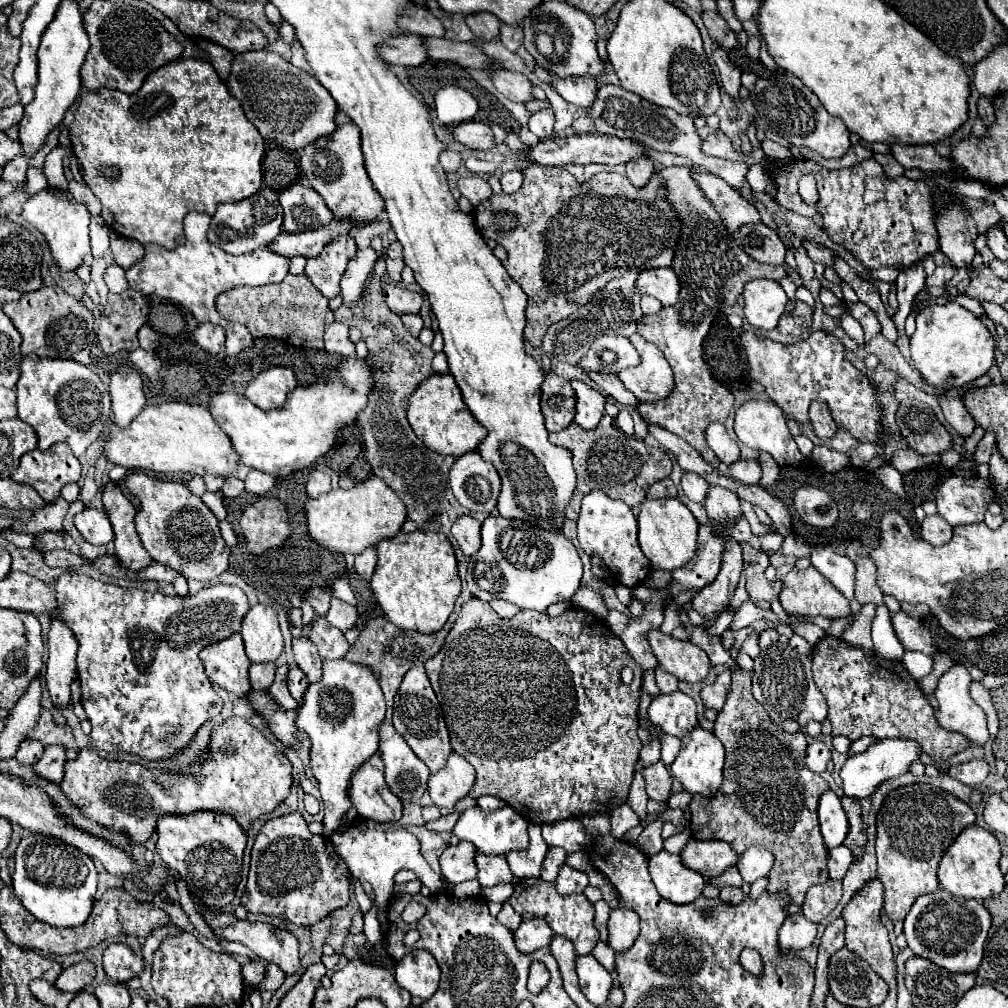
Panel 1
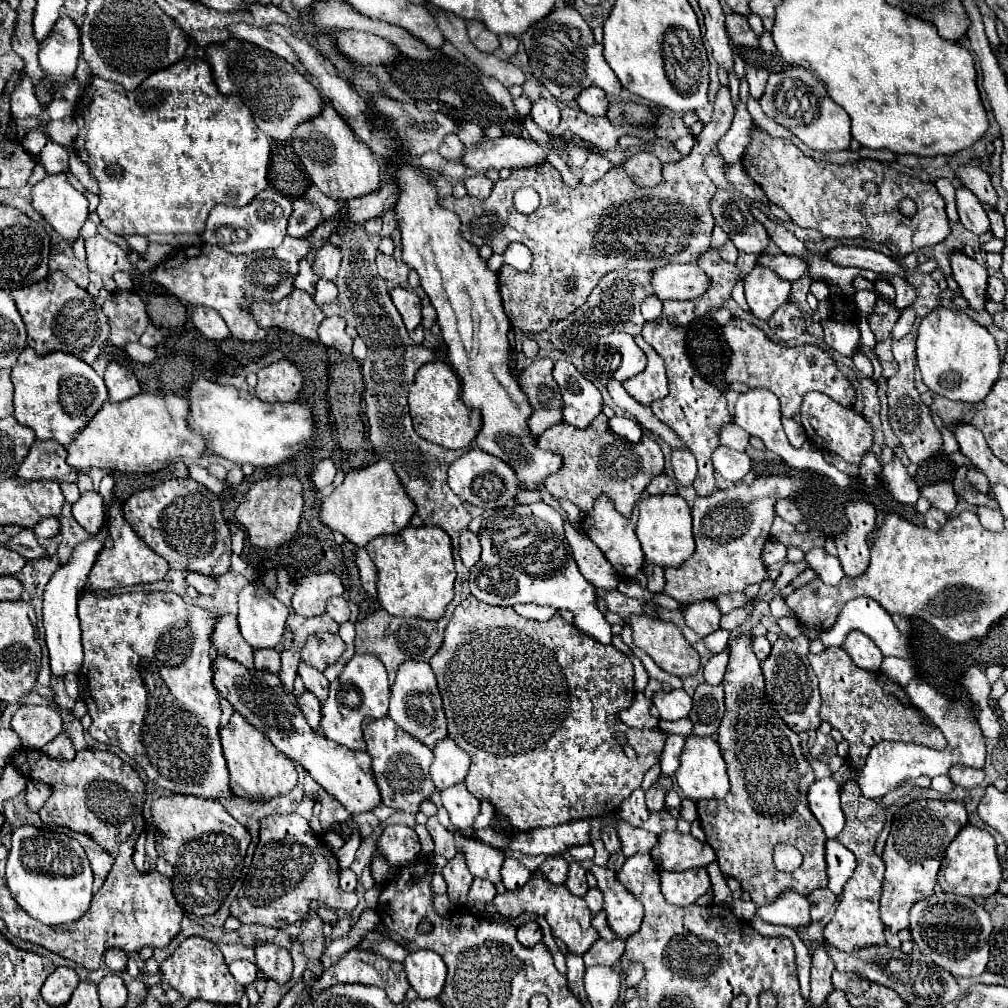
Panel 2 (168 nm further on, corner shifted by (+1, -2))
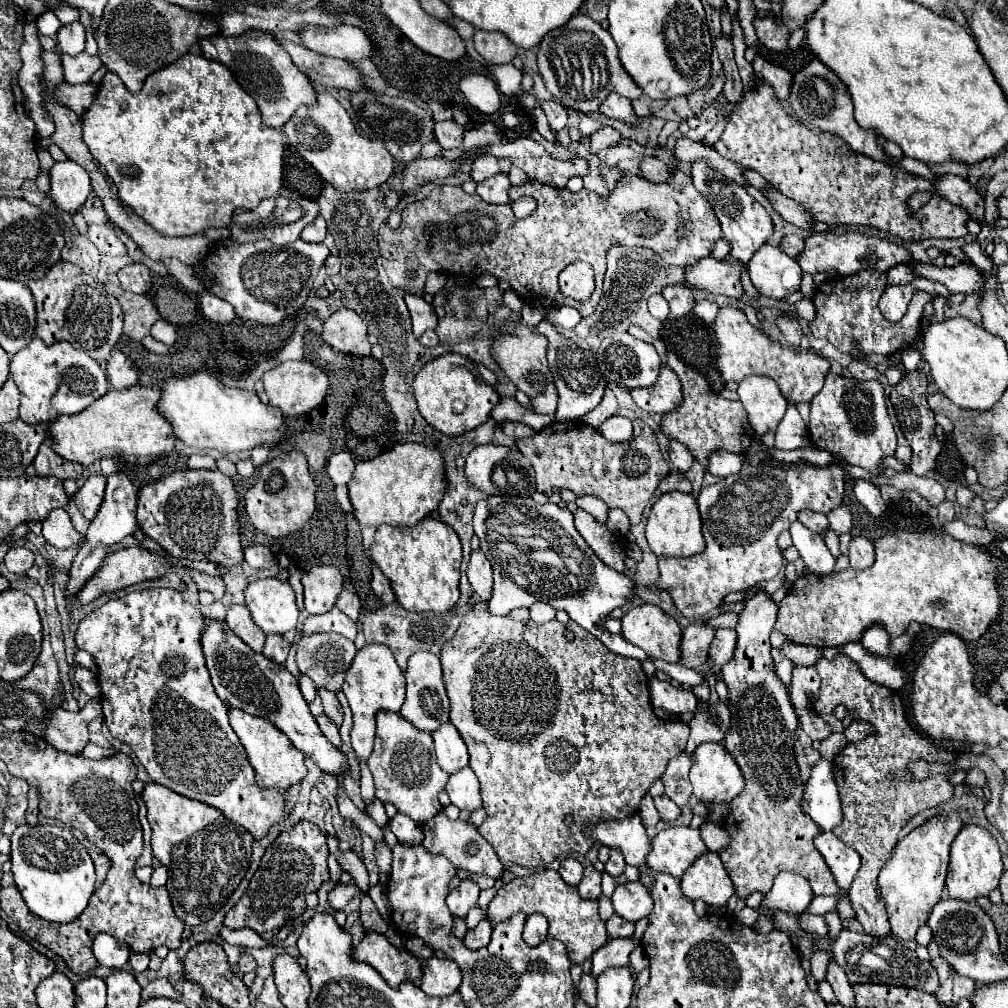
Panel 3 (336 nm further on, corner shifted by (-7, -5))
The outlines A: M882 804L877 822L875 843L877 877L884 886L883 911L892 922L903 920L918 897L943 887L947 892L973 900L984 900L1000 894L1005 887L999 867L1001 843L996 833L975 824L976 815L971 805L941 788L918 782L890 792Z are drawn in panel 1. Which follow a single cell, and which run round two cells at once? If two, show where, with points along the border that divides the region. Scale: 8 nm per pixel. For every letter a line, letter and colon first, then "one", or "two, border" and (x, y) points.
A: two, border (974, 824), (968, 825), (953, 840), (939, 860), (936, 868), (936, 879), (940, 885)

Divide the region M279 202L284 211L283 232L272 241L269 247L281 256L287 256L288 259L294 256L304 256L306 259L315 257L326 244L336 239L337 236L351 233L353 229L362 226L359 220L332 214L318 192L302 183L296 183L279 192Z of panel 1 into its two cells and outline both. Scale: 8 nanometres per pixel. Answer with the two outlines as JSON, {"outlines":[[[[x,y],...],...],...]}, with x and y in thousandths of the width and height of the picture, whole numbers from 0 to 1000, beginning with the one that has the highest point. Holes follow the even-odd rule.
{"outlines":[[[[294,182],[277,190],[282,209],[281,229],[297,231],[325,222],[331,212],[309,185]]],[[[331,213],[325,222],[317,226],[305,228],[297,231],[281,229],[267,243],[270,249],[285,254],[286,257],[296,254],[302,256],[313,255],[321,247],[321,244],[334,234],[348,231],[350,227],[358,225],[356,218]]]]}

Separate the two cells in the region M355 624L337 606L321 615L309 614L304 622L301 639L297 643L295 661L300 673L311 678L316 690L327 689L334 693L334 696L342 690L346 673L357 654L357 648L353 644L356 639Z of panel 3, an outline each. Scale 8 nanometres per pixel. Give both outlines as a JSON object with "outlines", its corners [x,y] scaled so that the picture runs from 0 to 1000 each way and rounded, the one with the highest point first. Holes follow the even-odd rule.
{"outlines":[[[[334,601],[318,610],[309,610],[302,617],[300,628],[325,628],[334,627],[351,636],[353,634],[353,618],[343,612]]],[[[334,627],[300,628],[299,634],[295,638],[295,648],[293,648],[296,665],[309,673],[313,685],[324,684],[333,690],[339,685],[343,668],[354,649],[354,643],[350,638]]]]}

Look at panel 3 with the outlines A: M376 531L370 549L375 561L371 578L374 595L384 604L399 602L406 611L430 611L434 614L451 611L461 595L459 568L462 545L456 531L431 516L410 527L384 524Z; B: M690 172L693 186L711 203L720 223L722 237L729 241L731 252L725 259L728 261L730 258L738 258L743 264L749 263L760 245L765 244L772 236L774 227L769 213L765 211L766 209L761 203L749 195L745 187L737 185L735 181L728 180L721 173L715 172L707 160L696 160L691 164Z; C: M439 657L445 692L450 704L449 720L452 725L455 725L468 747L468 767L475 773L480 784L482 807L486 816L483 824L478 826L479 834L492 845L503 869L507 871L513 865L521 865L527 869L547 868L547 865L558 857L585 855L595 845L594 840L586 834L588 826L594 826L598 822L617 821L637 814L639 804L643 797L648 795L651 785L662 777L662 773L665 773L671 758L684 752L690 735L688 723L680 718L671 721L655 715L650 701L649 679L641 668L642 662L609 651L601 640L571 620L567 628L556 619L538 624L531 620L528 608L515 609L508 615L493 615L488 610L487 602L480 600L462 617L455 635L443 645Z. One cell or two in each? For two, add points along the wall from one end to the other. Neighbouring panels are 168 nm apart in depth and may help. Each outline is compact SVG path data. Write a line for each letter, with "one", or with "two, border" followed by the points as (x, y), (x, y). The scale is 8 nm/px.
A: two, border (375, 565), (388, 579), (396, 601)
B: one
C: one

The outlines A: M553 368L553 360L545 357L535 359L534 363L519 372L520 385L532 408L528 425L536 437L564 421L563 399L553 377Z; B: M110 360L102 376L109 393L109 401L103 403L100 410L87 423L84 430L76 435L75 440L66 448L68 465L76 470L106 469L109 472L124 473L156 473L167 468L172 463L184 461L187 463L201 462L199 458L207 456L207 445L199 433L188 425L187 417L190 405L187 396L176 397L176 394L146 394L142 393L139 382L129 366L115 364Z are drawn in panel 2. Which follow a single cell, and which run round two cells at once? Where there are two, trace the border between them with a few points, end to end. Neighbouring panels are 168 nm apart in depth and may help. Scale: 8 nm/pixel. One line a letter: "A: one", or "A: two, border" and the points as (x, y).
A: one
B: two, border (141, 393), (122, 401), (109, 401)

